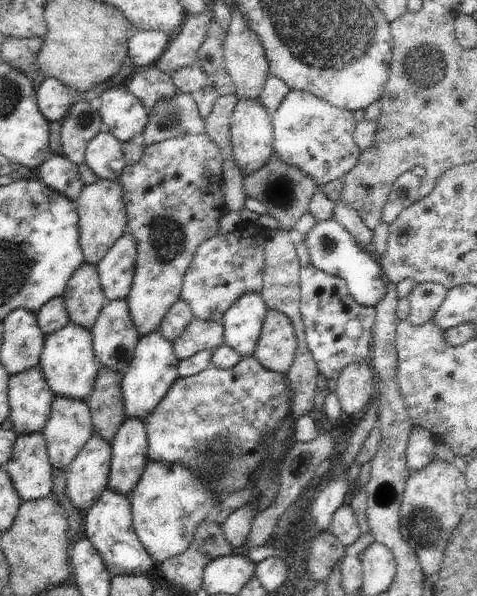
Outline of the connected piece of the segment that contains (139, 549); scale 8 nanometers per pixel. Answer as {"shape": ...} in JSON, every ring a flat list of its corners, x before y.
{"shape":[[105,490,84,516,85,536,99,552,112,576,141,576,155,568,155,562,133,530,130,497,113,490]]}

